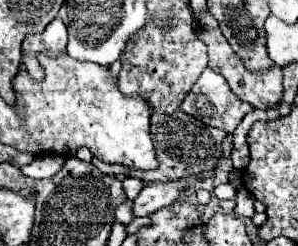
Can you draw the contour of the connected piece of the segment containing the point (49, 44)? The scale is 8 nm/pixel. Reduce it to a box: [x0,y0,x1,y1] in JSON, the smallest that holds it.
[23,18,67,56]

